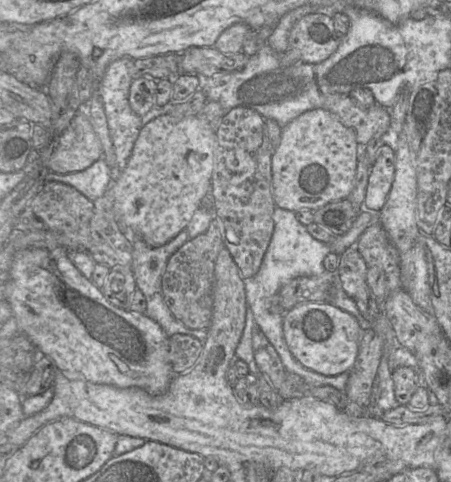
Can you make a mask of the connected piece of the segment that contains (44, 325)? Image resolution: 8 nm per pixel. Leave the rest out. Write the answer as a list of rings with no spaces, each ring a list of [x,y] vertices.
[[[64,247],[54,250],[26,248],[15,253],[6,284],[6,301],[21,333],[49,357],[68,379],[87,380],[117,388],[137,387],[152,396],[164,394],[175,376],[169,359],[169,337],[161,326],[145,314],[133,314],[107,301],[90,279],[75,267]]]

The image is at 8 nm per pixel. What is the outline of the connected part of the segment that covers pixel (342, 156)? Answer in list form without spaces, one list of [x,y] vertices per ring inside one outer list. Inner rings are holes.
[[[316,108],[302,113],[282,128],[281,142],[272,154],[272,195],[279,208],[315,211],[324,205],[347,199],[351,194],[357,170],[357,145],[353,131],[330,111]]]

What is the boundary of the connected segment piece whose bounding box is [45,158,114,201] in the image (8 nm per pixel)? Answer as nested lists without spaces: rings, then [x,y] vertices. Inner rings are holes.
[[[100,158],[82,171],[66,174],[49,171],[45,180],[46,182],[57,181],[73,186],[89,200],[95,201],[106,193],[114,180],[114,172],[105,160]]]

